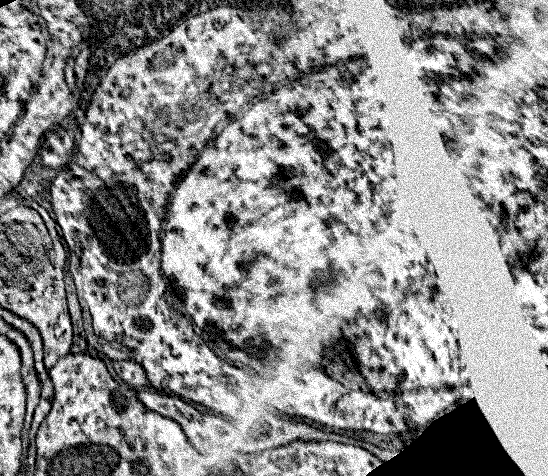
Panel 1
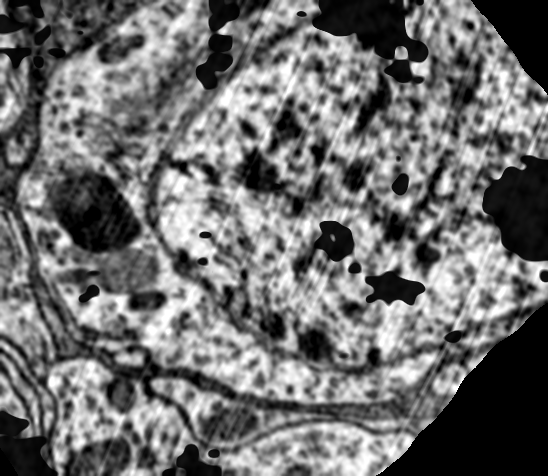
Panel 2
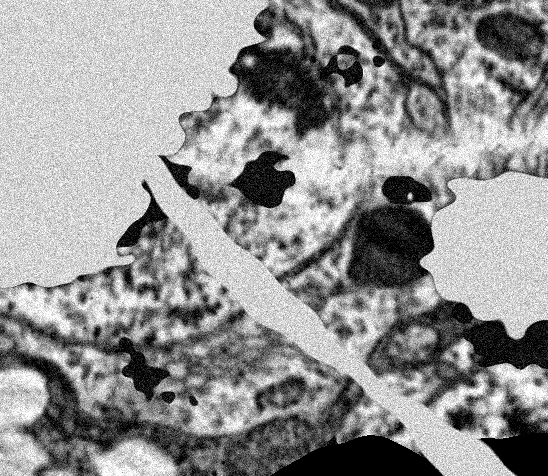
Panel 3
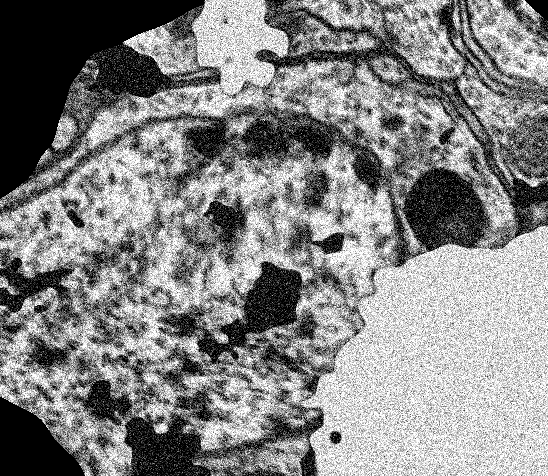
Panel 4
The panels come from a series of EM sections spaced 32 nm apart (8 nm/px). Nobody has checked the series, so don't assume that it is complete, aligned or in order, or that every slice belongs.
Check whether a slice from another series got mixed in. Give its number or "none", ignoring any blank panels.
none

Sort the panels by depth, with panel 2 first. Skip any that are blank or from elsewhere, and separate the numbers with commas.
2, 1, 4, 3

